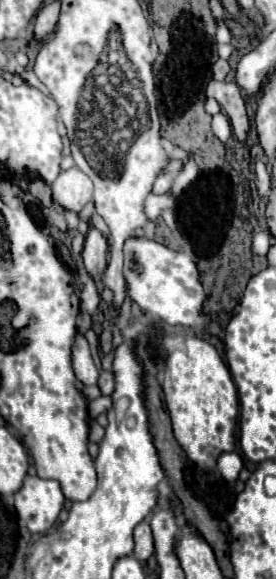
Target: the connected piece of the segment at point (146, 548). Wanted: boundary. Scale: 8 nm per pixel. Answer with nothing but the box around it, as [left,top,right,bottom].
[133,521,155,561]

